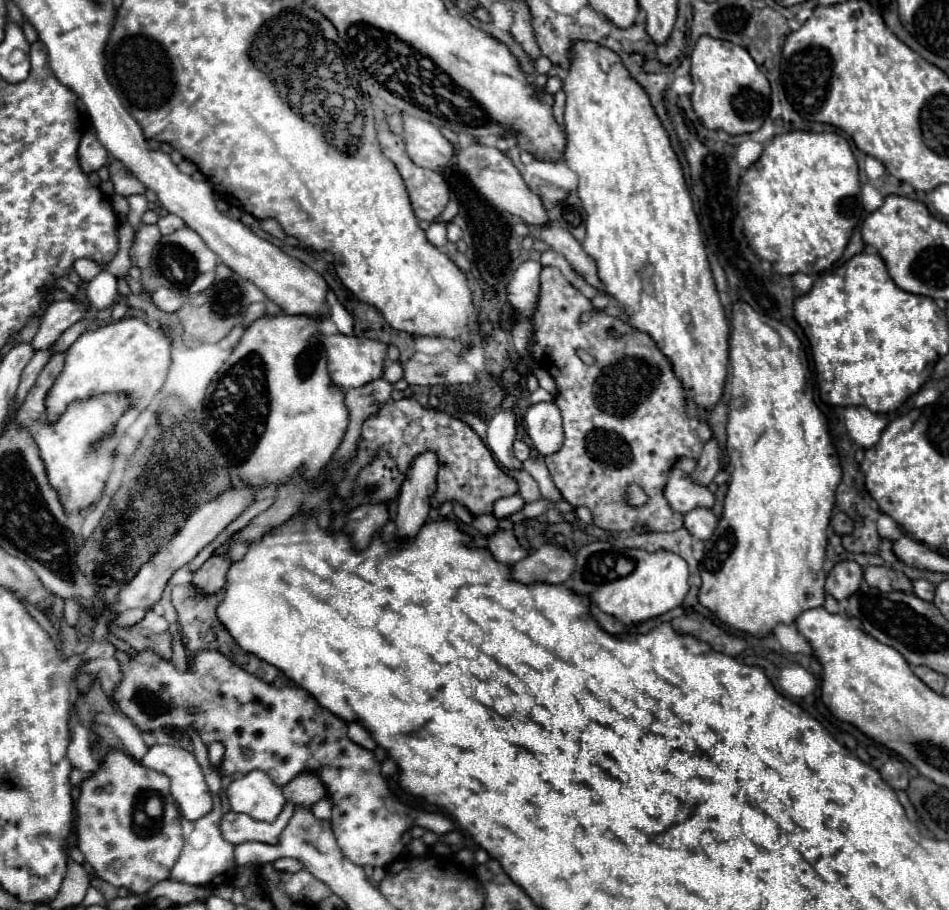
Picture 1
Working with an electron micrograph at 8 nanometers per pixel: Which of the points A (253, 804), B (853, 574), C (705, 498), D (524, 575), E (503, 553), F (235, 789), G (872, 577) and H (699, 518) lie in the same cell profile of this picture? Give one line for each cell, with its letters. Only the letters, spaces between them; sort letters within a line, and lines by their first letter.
A F
B
C
D
E
G
H

